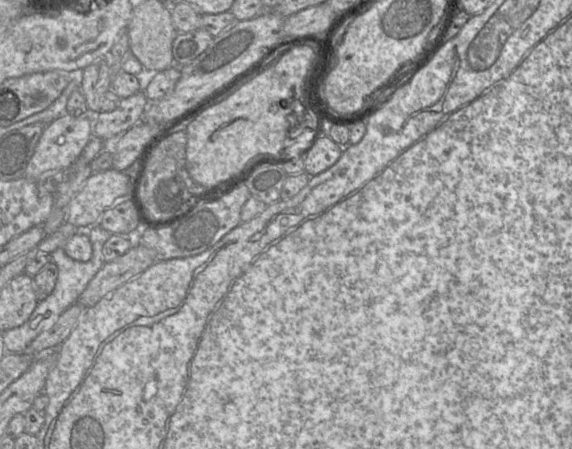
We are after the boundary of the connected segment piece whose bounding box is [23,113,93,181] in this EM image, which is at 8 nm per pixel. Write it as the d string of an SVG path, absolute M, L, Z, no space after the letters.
M67 113L53 120L45 126L23 177L37 181L43 174L53 170L70 169L81 155L92 134L93 117L75 117Z

